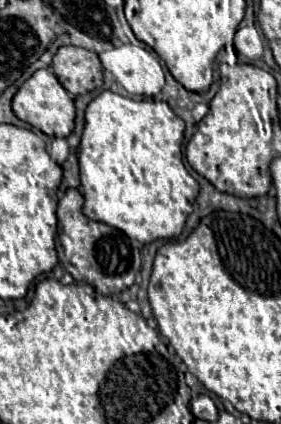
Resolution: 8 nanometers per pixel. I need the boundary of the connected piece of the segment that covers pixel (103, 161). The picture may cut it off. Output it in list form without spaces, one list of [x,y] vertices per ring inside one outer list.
[[[110,90],[100,92],[86,108],[86,128],[78,148],[80,186],[86,200],[84,214],[90,220],[98,220],[126,232],[126,236],[142,244],[158,238],[178,238],[200,192],[198,182],[190,176],[182,162],[182,140],[184,120],[180,120],[166,102],[132,100]]]

